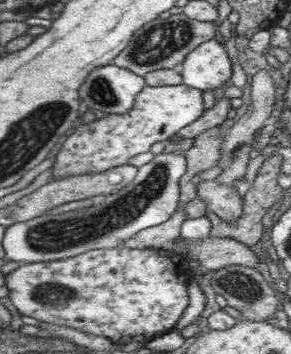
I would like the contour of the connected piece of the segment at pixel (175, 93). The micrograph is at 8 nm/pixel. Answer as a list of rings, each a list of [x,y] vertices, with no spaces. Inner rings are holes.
[[[181,85],[145,86],[135,97],[135,105],[123,115],[107,114],[88,124],[77,123],[75,131],[53,152],[55,162],[52,178],[67,178],[79,174],[95,174],[118,165],[151,149],[153,143],[166,143],[180,129],[198,120],[207,111],[203,104],[202,91]]]

